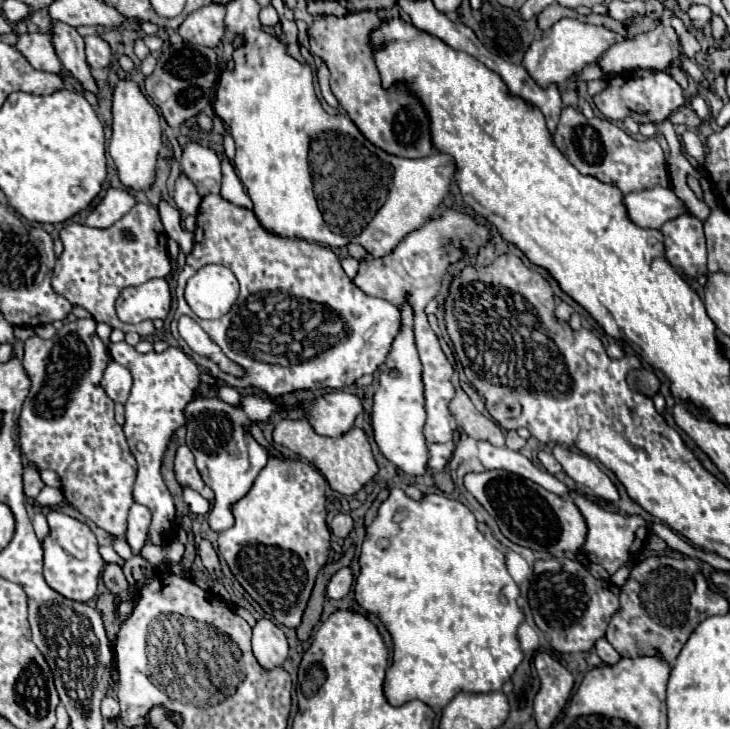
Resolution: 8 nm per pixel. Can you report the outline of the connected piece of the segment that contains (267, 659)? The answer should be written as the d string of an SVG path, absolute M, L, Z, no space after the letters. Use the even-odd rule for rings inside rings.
M259 618L253 626L253 654L263 668L281 666L287 658L287 638L269 618Z

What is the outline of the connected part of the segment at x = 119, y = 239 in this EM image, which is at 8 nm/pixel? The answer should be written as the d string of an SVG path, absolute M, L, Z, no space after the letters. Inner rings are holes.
M135 204L131 212L127 212L109 228L93 228L83 222L71 222L61 230L61 242L65 250L53 270L55 292L65 296L71 304L85 308L95 318L95 322L105 322L111 328L137 332L141 336L153 334L155 328L151 322L121 324L115 314L115 300L123 288L139 286L153 278L165 278L171 270L167 234L159 220L157 208L153 204ZM123 230L131 230L135 234L135 242L123 240Z

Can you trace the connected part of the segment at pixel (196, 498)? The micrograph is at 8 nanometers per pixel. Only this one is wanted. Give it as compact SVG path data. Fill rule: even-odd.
M189 488L183 490L183 498L185 498L185 504L189 506L189 510L197 516L205 516L211 510L211 504L203 496L199 496L197 492L193 492Z

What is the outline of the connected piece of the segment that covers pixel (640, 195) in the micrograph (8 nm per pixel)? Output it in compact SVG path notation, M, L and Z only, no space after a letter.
M655 186L625 196L629 218L641 228L661 228L665 222L683 214L691 214L687 204L675 196L671 188Z

